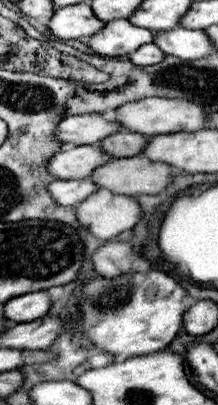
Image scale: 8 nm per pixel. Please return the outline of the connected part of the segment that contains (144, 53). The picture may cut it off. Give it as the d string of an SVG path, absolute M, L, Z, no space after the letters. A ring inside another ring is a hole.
M144 44L142 48L138 48L130 60L136 64L136 66L150 66L150 64L158 64L166 58L164 52L160 52L160 48L156 48L156 44Z

